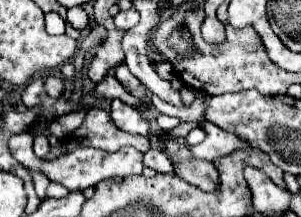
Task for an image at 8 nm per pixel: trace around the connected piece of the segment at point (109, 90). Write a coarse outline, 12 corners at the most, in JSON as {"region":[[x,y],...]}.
{"region":[[115,75],[95,87],[95,99],[119,97],[131,106],[144,102],[129,95]]}

